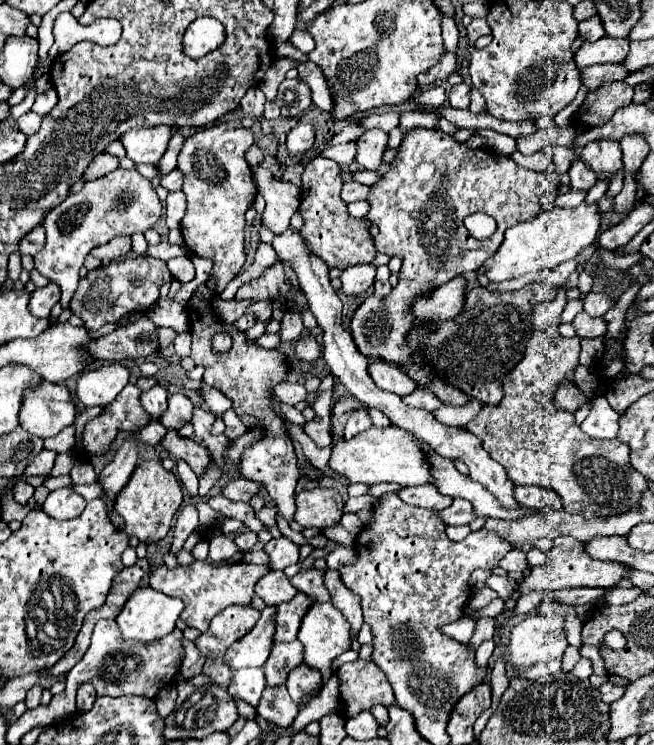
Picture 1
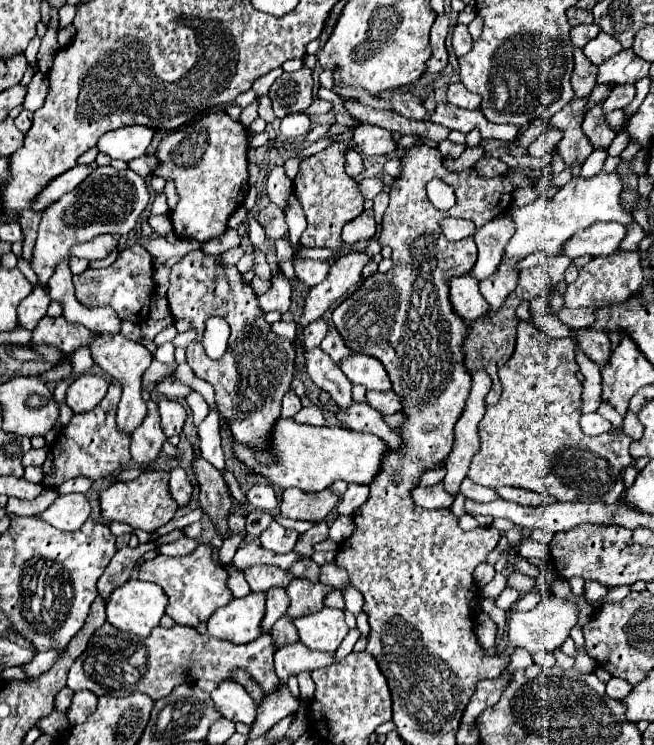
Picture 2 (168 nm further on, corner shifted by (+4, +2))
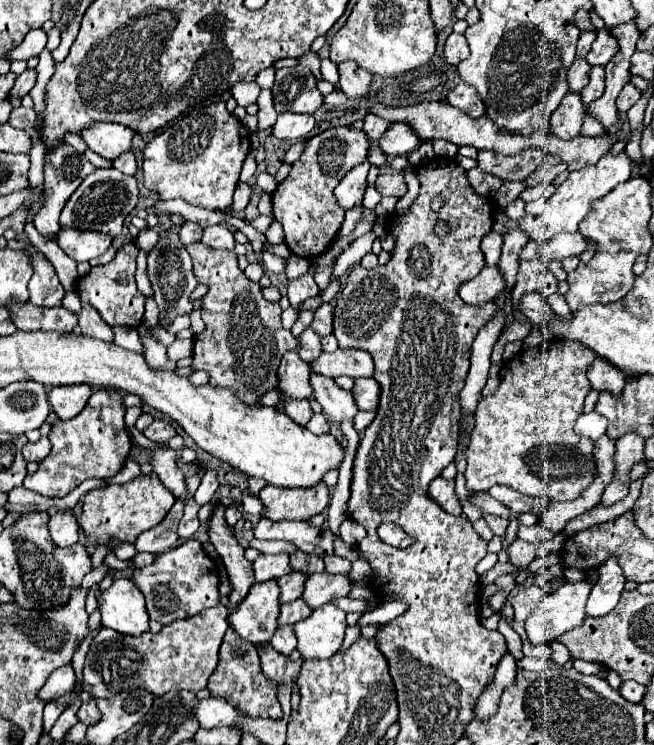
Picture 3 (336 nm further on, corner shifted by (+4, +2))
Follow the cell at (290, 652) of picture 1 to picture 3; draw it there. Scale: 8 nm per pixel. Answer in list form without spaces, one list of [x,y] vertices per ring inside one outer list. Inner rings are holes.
[[[298,598],[294,602],[288,602],[286,606],[280,606],[280,616],[278,616],[278,626],[294,626],[296,622],[308,618],[312,614],[312,610]]]

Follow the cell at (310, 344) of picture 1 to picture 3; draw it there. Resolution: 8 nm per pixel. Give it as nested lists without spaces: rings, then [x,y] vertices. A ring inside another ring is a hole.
[[[326,304],[326,306],[320,306],[314,314],[314,320],[312,320],[312,330],[320,336],[328,336],[332,334],[332,306]]]

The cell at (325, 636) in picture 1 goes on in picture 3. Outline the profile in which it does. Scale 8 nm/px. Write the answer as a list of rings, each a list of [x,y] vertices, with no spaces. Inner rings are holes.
[[[326,604],[294,626],[294,632],[298,636],[296,650],[304,660],[330,658],[338,652],[346,626],[346,612],[338,610],[332,604]]]

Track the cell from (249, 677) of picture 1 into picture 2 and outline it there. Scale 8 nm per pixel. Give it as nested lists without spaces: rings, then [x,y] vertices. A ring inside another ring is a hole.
[[[222,680],[218,688],[210,694],[210,698],[222,718],[244,722],[246,726],[252,726],[256,722],[256,704],[240,684],[232,680]]]

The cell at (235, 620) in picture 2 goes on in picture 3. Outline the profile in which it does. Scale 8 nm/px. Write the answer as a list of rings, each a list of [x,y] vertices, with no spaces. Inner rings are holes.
[[[254,584],[248,596],[230,612],[228,622],[244,642],[268,642],[276,632],[278,618],[278,584]]]

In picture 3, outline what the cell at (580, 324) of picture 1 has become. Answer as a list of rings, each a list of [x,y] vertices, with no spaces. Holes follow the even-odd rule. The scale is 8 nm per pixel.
[[[594,358],[594,362],[588,366],[588,380],[592,388],[596,390],[610,390],[612,394],[620,394],[626,378],[624,372],[618,370],[614,364],[606,362],[604,358]]]

